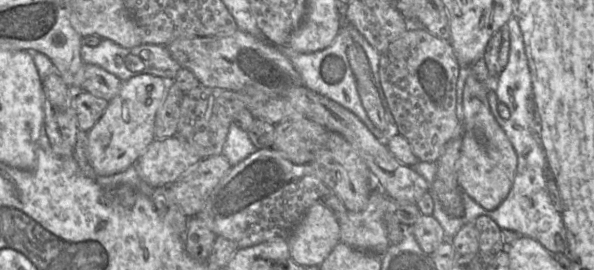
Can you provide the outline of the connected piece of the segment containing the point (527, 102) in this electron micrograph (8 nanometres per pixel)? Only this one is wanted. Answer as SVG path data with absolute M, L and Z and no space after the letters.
M515 16L508 20L507 28L509 30L510 41L509 59L499 75L496 94L498 101L508 107L510 118L507 120L503 119L499 113L492 113L492 115L504 130L517 154L517 169L511 190L506 199L494 210L484 209L465 191L462 191L461 198L464 205L462 217L447 215L442 209L437 196L434 192L430 192L434 204L432 215L442 226L446 239L453 238L465 224L475 223L477 217L485 215L492 218L501 230L508 229L518 233L520 236L533 238L550 252L564 253L568 251L566 229L562 213L552 204L547 189L546 171L548 171L548 164L546 153L539 140L540 124L538 116L535 114L531 73L523 34Z

